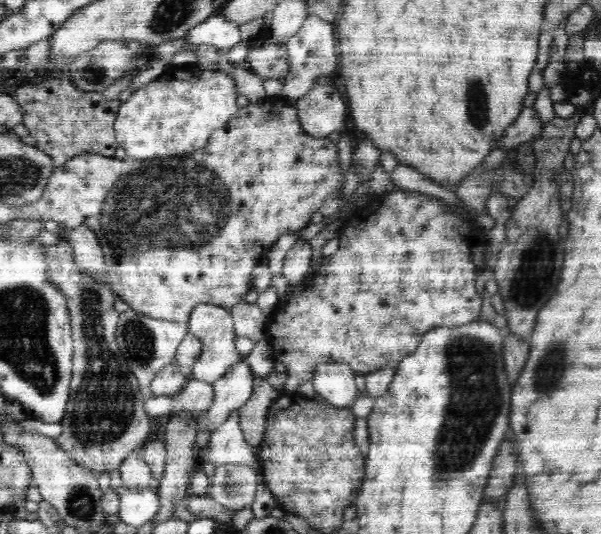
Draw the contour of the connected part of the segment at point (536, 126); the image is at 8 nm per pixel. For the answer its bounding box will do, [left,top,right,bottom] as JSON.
[499,107,544,150]

